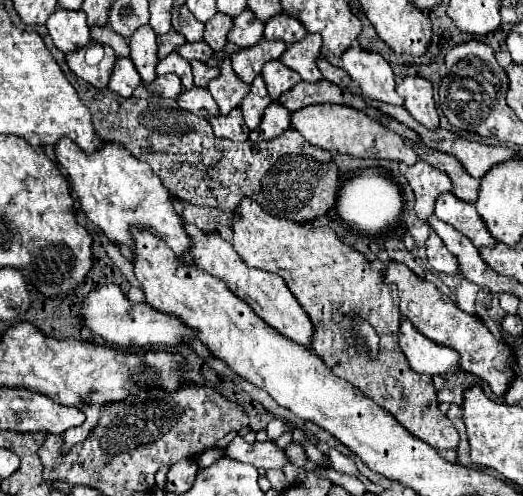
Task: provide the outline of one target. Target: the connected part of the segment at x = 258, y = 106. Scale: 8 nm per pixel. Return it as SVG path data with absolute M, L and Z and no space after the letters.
M258 75L258 77L252 81L252 85L250 85L250 93L242 99L242 105L240 105L240 109L242 109L242 113L244 113L244 121L246 121L246 125L248 125L252 131L260 125L262 115L264 115L264 109L266 109L270 103L272 103L272 99L270 99L270 95L268 95L268 91L266 91L266 83L264 83L264 79Z

